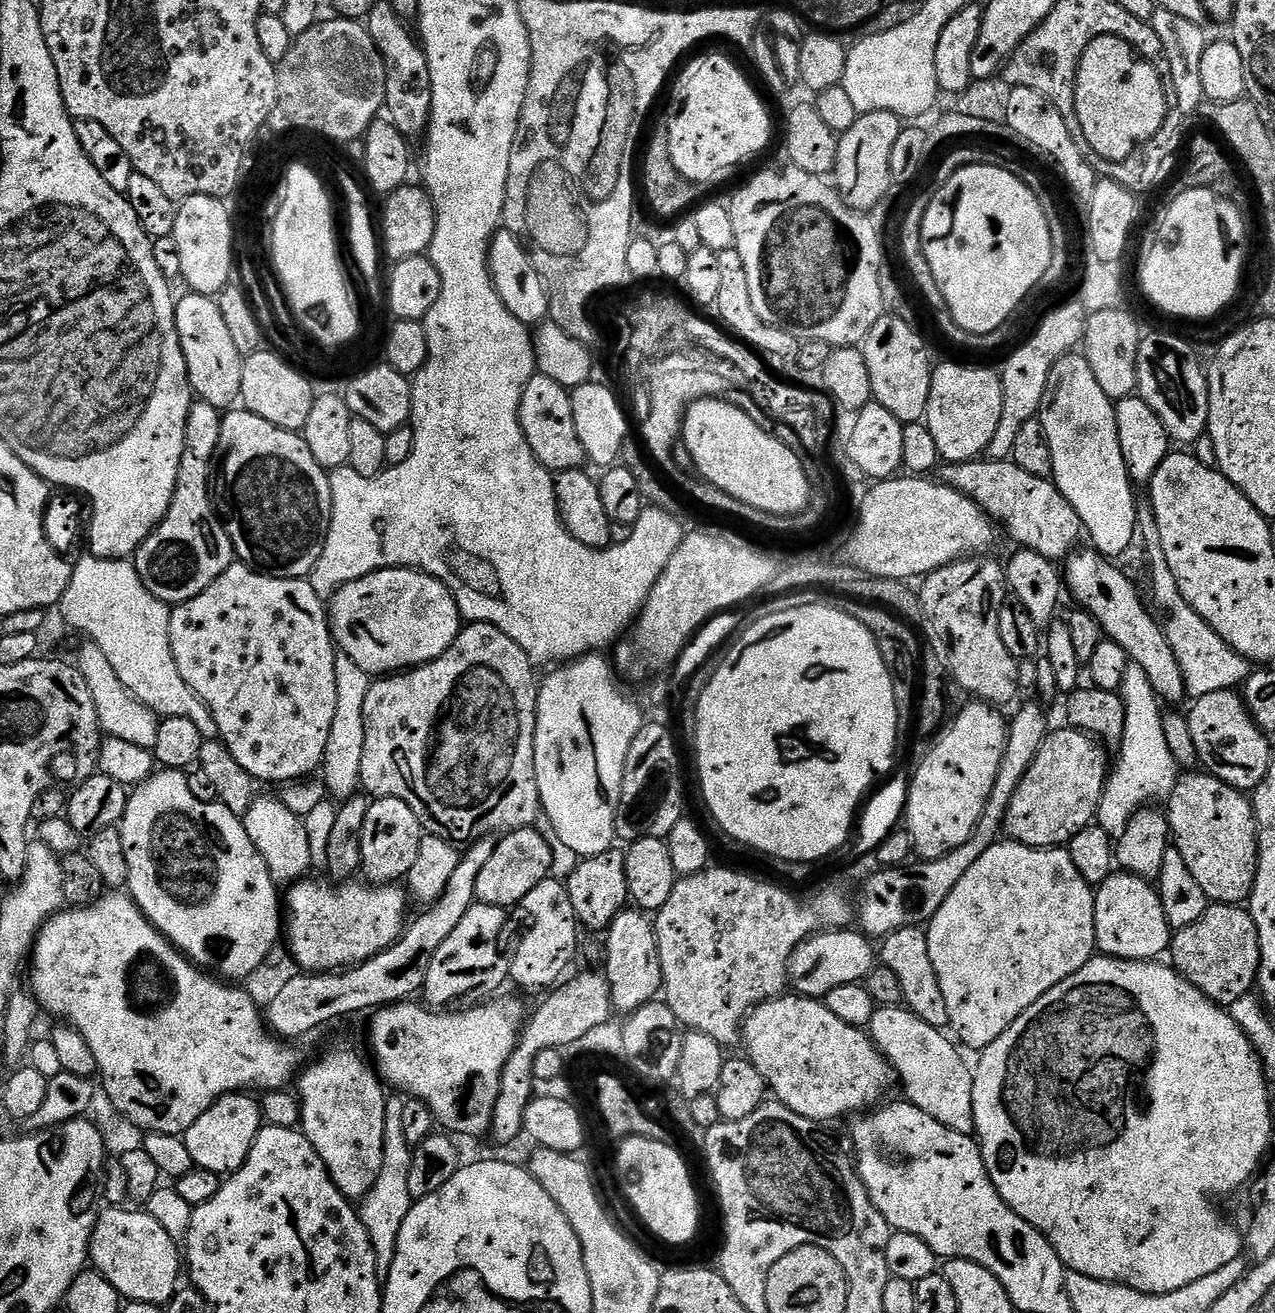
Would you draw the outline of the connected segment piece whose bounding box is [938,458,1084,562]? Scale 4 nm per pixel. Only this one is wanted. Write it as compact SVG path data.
M977 458L961 464L945 463L939 469L938 479L941 484L969 496L994 522L998 522L1003 531L1004 528L1008 531L1016 546L1032 549L1043 557L1060 562L1079 545L1077 542L1080 536L1082 538L1083 524L1055 483L1050 478L1037 478L1027 473L1010 458Z

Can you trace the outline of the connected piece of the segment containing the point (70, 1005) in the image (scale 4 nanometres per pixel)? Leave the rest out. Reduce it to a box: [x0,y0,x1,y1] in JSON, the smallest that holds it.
[30,890,301,1136]

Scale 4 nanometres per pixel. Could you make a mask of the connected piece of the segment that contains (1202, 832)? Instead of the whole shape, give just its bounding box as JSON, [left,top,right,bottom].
[1166,770,1258,905]

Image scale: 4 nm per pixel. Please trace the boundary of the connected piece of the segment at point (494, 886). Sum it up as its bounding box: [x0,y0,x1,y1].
[476,827,552,910]

